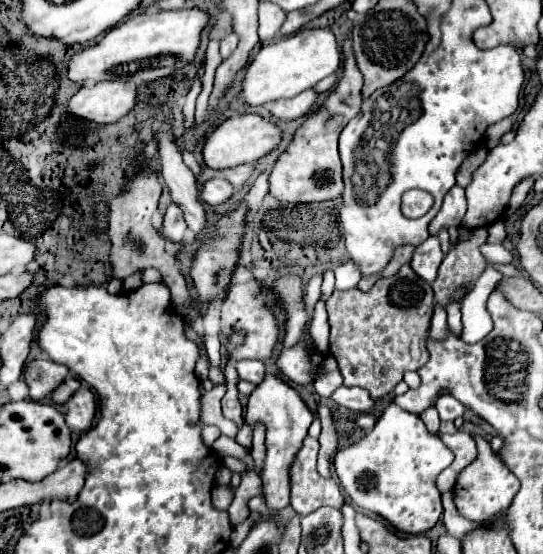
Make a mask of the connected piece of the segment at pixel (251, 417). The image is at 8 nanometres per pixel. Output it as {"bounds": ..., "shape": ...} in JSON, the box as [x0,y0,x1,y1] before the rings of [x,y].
{"bounds":[244,375,314,511],"shape":[[[266,375],[264,381],[254,389],[254,393],[248,399],[244,421],[250,427],[254,427],[256,421],[264,423],[264,427],[266,427],[266,457],[264,457],[264,467],[260,471],[260,479],[262,479],[262,497],[270,511],[280,511],[280,509],[288,507],[288,503],[290,503],[288,471],[294,463],[296,453],[302,447],[302,441],[308,433],[312,419],[314,419],[314,415],[308,411],[304,401],[300,399],[300,395],[274,375]]]}

